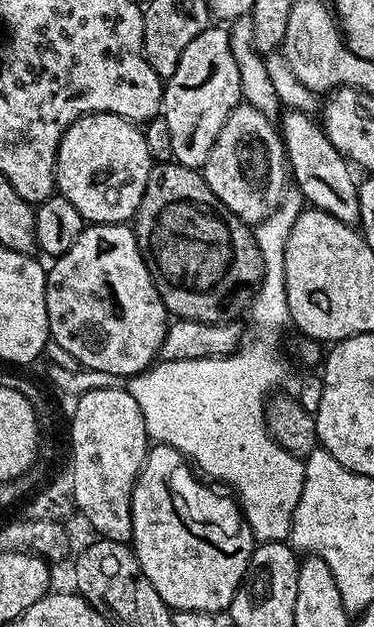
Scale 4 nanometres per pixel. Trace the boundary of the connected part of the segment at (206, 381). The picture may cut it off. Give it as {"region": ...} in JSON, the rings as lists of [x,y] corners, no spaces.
{"region":[[[296,190],[286,191],[281,197],[279,206],[271,213],[262,224],[256,225],[255,235],[257,237],[257,245],[259,246],[259,254],[263,260],[263,274],[261,275],[260,284],[256,285],[253,296],[253,309],[250,310],[249,316],[253,319],[253,324],[257,329],[253,332],[253,337],[246,339],[242,343],[237,352],[231,353],[229,356],[207,356],[195,358],[189,361],[165,361],[154,363],[145,369],[140,376],[134,376],[128,381],[127,387],[129,393],[135,398],[135,402],[139,402],[141,413],[143,414],[143,422],[145,423],[145,431],[149,433],[150,441],[166,444],[175,450],[179,450],[181,455],[185,457],[190,465],[202,468],[206,472],[206,477],[214,476],[217,480],[222,480],[225,484],[230,484],[234,488],[235,499],[241,505],[242,512],[245,513],[245,521],[251,526],[253,531],[253,539],[257,542],[266,540],[288,541],[289,531],[293,525],[293,515],[295,514],[295,506],[299,506],[299,494],[303,494],[303,482],[305,481],[305,466],[298,457],[292,456],[286,448],[279,446],[276,440],[269,432],[269,428],[265,424],[265,406],[270,399],[271,393],[285,380],[285,360],[281,357],[281,336],[277,331],[289,320],[289,311],[287,310],[287,282],[283,270],[283,254],[287,250],[287,234],[291,234],[291,226],[295,222],[295,218],[301,213],[303,207],[303,197]]]}

